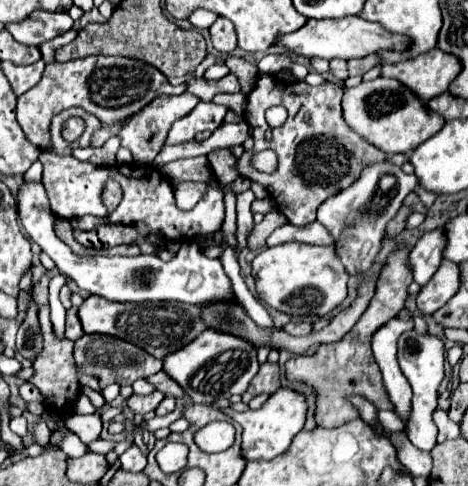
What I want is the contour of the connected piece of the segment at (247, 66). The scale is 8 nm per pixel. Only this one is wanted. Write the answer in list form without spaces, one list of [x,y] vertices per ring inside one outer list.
[[[229,56],[228,68],[230,72],[235,74],[239,79],[239,82],[241,83],[241,92],[247,95],[247,93],[251,91],[251,87],[249,87],[251,79],[259,73],[259,71],[257,71],[257,65],[249,63],[249,61],[244,58]]]

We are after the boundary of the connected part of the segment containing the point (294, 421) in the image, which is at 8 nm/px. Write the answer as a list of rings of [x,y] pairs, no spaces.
[[[279,389],[257,411],[249,409],[247,413],[237,413],[229,407],[225,413],[243,427],[241,457],[247,461],[255,461],[255,459],[269,461],[269,459],[273,459],[273,457],[277,457],[289,449],[293,437],[303,429],[305,411],[307,411],[307,405],[305,405],[303,395],[299,395],[291,389]]]

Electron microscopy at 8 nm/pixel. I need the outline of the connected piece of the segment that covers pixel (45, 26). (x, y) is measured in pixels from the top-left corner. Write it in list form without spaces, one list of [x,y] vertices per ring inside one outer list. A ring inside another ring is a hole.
[[[35,11],[21,23],[11,23],[5,29],[23,45],[41,45],[73,27],[73,19],[69,13],[49,13]]]

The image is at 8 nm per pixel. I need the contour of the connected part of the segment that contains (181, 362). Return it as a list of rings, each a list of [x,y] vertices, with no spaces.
[[[207,329],[195,341],[191,341],[191,345],[185,345],[183,349],[169,353],[169,357],[163,359],[163,369],[167,369],[167,375],[173,381],[177,381],[185,389],[185,393],[213,395],[215,403],[217,395],[219,399],[241,395],[249,387],[255,373],[259,371],[259,363],[257,363],[257,351],[253,351],[251,343],[227,333],[219,333],[215,329]]]

